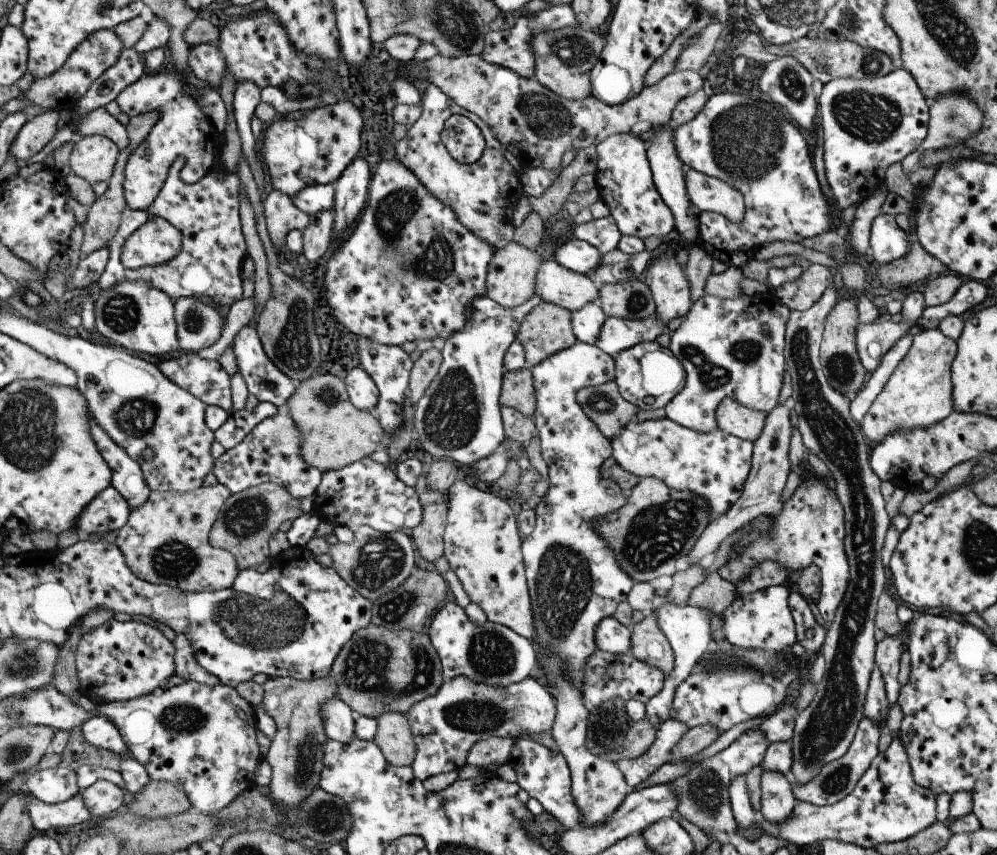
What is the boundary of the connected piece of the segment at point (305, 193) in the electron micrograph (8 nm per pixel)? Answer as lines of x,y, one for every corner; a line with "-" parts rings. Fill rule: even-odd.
332,183
306,186
291,198
293,205
309,217
315,217
320,212
330,212
334,208
335,200
335,189

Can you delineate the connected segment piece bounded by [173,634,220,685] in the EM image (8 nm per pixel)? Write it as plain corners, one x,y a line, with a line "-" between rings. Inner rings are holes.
176,634
173,644
175,647
174,675
186,681
195,681
204,685
220,683
214,674
210,674
200,666
192,647
192,640
186,634

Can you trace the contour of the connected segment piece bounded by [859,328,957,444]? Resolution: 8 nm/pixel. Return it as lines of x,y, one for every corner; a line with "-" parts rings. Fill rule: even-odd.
939,328
922,329
920,333
915,334
910,350
859,423
866,442
880,444
896,430
926,429
950,416
955,410
951,366
956,354
956,340
947,338

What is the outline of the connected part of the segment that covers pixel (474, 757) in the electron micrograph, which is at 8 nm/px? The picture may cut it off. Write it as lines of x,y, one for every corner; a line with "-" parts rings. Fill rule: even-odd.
499,738
480,740
467,754
466,766
471,765
482,769
494,764
500,767
507,763
514,742
515,740

